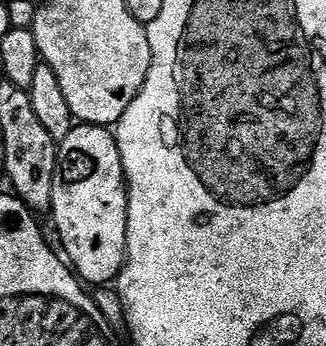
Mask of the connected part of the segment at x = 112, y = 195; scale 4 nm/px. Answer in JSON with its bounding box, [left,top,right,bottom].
[49,123,127,286]

